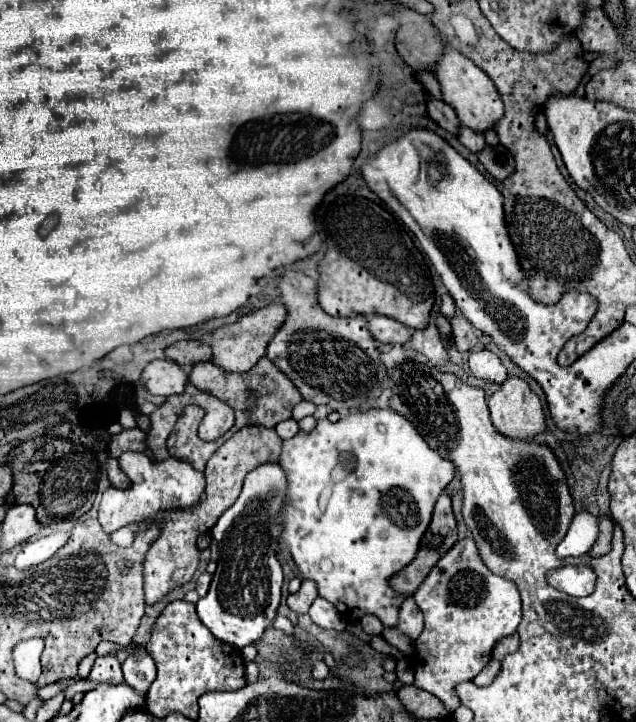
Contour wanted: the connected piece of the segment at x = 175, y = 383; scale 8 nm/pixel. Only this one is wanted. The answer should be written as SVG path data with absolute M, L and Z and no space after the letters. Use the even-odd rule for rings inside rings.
M170 359L152 361L142 373L142 385L152 395L180 395L188 385L188 373Z

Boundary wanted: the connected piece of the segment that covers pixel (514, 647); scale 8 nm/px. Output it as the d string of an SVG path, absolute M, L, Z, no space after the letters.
M517 633L500 639L492 650L492 658L502 661L506 655L515 653L518 650L519 643Z

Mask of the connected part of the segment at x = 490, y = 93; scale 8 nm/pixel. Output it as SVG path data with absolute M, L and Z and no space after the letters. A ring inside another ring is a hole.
M446 45L446 51L440 57L440 63L436 67L436 77L440 81L444 101L454 107L454 111L460 117L464 127L478 131L478 133L486 133L502 119L504 103L500 99L498 89L494 87L492 79L482 69L478 69L470 59L466 59L460 51L456 51L454 47Z

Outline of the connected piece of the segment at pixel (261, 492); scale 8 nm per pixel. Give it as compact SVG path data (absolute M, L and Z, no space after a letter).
M280 463L256 467L244 479L244 487L236 503L218 519L212 529L222 553L222 569L212 579L210 591L196 603L200 621L212 635L238 649L258 641L276 617L282 591L282 565L276 557L276 547L282 537L280 511L286 503L286 473Z

